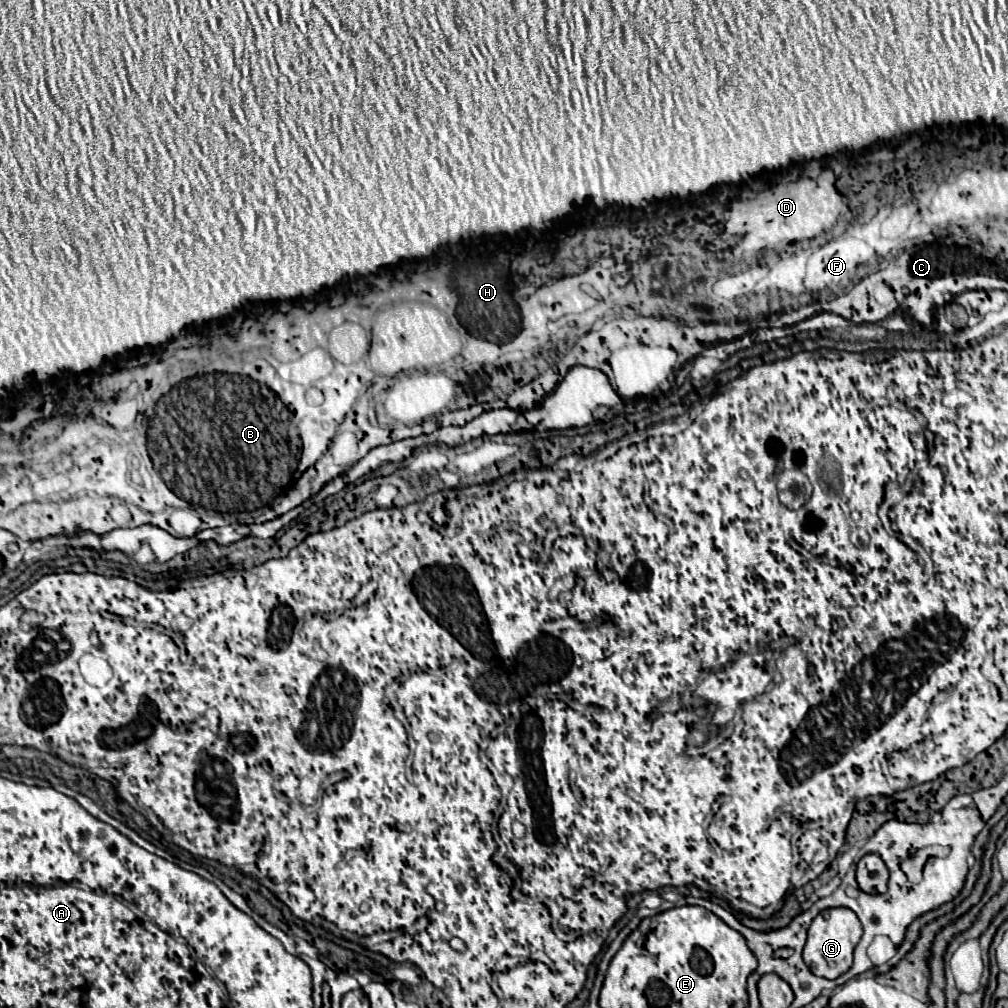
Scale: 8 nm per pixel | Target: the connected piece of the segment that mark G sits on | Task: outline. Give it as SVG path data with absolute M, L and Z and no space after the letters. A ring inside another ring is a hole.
M841 907L841 909L827 909L827 911L819 913L809 927L807 943L805 943L805 949L803 949L805 965L817 977L837 979L839 975L843 975L851 969L853 951L855 951L855 945L859 943L861 935L863 935L863 927L861 927L857 915L851 909Z

